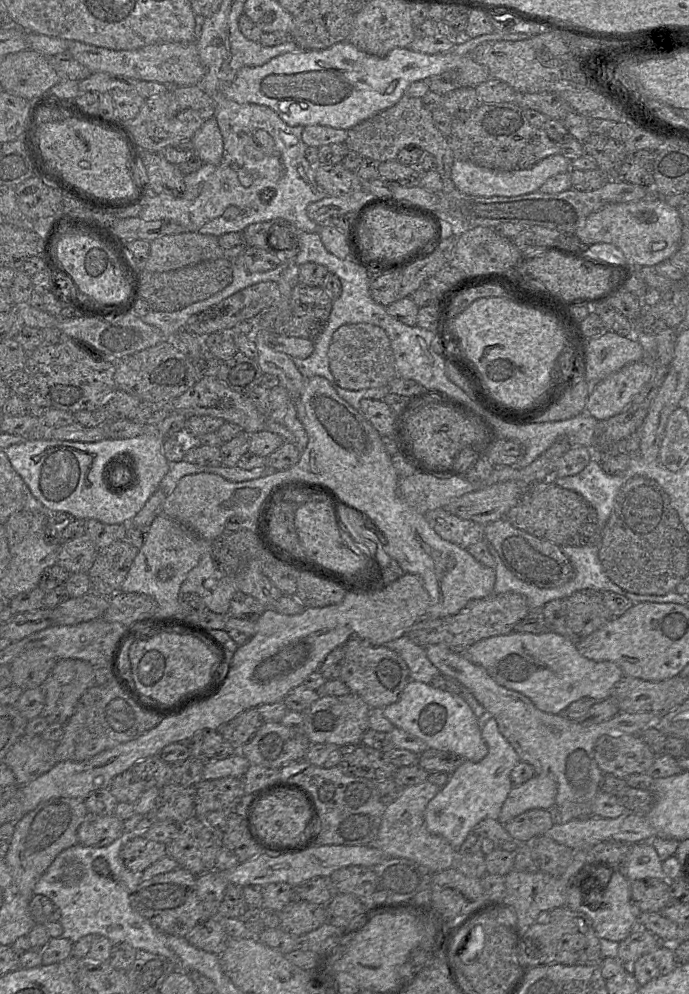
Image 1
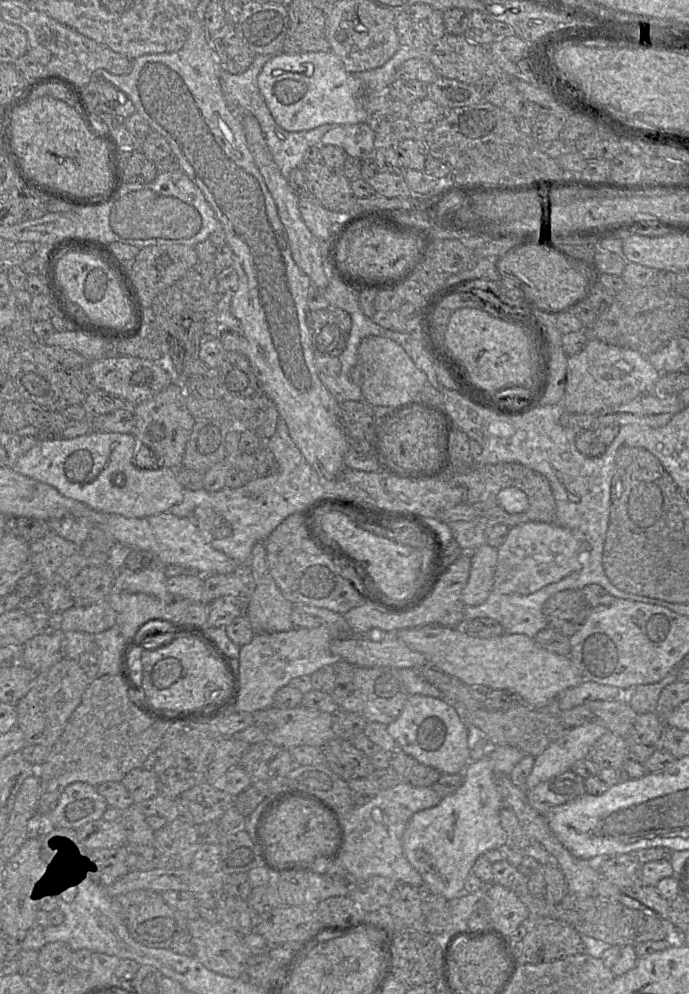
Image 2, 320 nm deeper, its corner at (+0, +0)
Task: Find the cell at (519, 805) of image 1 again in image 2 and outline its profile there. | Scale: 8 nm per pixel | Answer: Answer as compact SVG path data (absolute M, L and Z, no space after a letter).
M596 720L568 728L563 736L535 757L523 788L532 789L541 782L569 771L575 762L588 757L591 747L606 732L606 728Z

